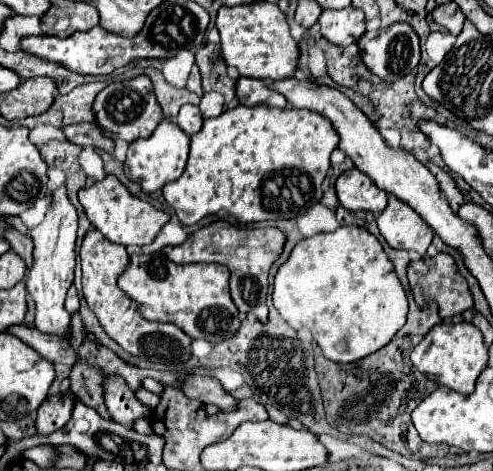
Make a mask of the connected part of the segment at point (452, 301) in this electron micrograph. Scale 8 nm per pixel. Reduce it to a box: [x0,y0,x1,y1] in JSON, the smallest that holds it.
[408,252,474,318]

